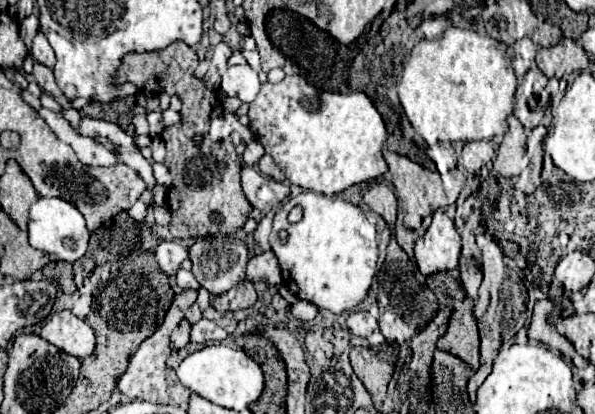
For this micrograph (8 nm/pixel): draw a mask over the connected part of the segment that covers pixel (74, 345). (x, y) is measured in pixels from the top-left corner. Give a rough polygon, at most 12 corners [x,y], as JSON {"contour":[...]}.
{"contour":[[71,311],[53,313],[39,337],[81,361],[93,329]]}

